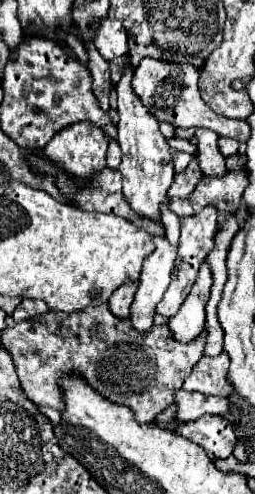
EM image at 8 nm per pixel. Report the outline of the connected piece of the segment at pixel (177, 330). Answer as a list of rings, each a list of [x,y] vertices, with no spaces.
[[[205,262],[205,264],[201,264],[197,282],[195,282],[191,294],[187,296],[187,300],[183,302],[179,312],[169,320],[169,328],[171,328],[173,336],[177,336],[177,340],[181,340],[181,342],[195,340],[199,336],[199,332],[205,328],[205,304],[211,294],[211,284],[213,284],[211,266],[209,266],[209,262]]]

